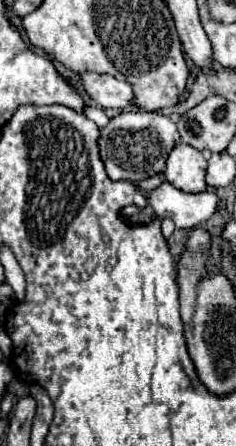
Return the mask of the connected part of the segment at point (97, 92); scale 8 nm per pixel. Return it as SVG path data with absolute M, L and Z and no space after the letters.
M83 72L81 78L89 98L95 100L99 106L103 106L103 110L129 108L133 90L127 82L119 82L109 74L95 74L95 72Z

